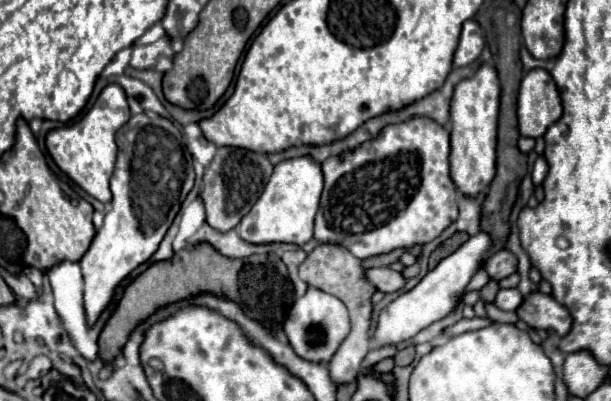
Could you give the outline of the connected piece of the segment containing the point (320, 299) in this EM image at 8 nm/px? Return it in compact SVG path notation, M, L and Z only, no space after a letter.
M308 288L308 292L294 302L288 320L284 322L284 332L298 356L310 362L328 362L350 332L348 310L336 296L318 288Z

